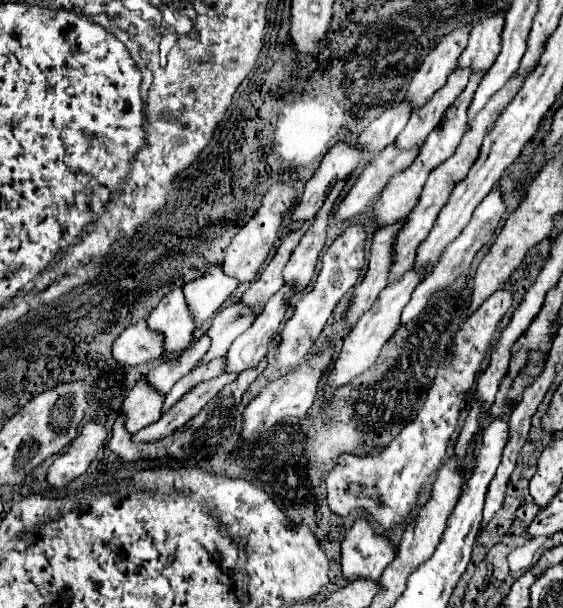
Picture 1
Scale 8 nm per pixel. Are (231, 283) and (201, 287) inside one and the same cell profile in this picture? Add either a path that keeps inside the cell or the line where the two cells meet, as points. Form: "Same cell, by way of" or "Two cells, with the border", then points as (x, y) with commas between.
Same cell, by way of (216, 283)

